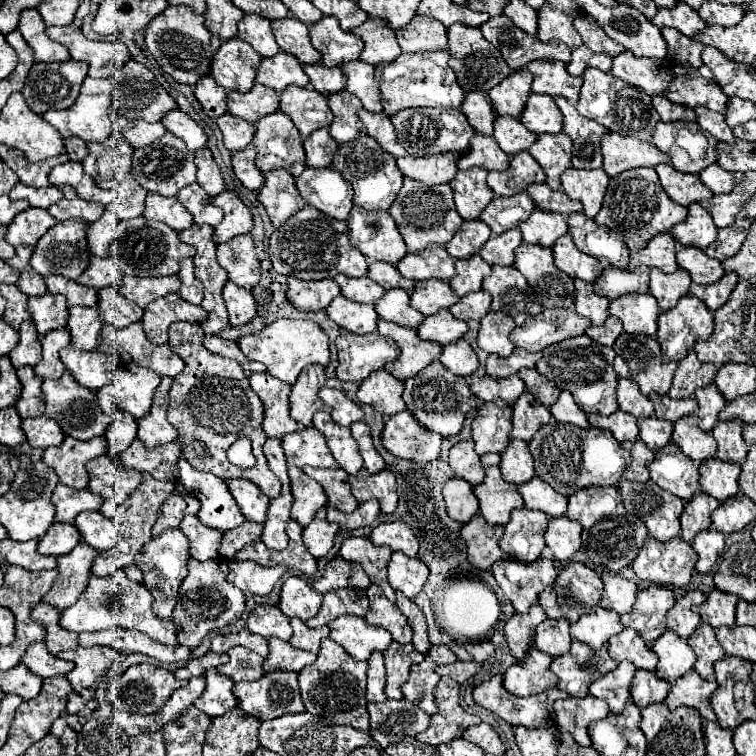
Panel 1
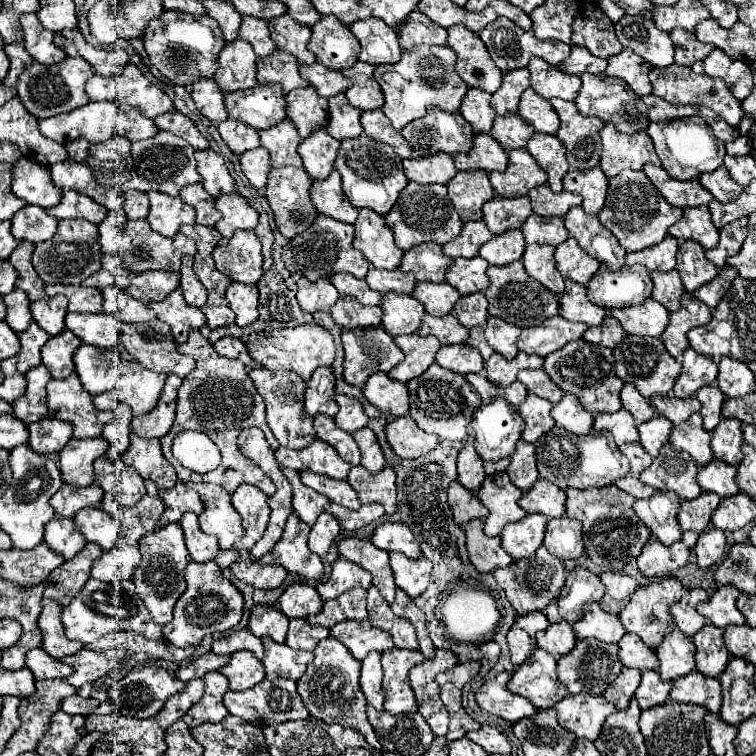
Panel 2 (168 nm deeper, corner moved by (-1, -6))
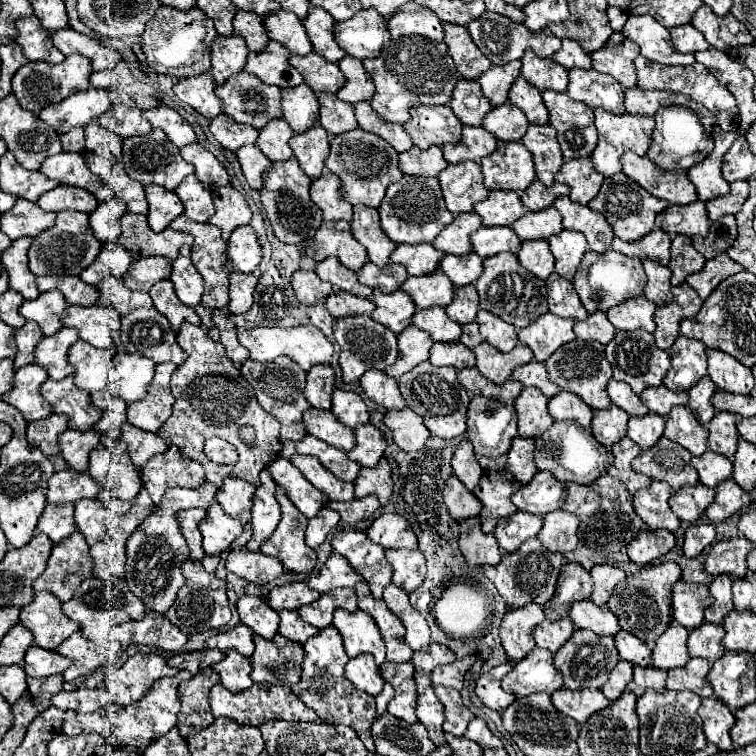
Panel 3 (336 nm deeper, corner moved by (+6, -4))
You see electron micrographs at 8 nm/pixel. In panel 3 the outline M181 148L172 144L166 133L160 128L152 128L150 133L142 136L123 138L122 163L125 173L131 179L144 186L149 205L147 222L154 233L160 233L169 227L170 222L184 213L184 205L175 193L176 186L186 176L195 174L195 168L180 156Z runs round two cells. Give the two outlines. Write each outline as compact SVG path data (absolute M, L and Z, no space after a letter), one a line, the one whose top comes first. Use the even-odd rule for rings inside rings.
M152 128L147 135L123 138L122 163L124 163L125 173L131 179L140 182L142 186L155 184L175 192L176 186L182 179L195 174L195 168L182 159L180 150L181 148L172 144L160 128Z
M155 184L145 185L144 191L149 205L147 222L154 233L164 231L173 219L184 213L184 205L175 192Z

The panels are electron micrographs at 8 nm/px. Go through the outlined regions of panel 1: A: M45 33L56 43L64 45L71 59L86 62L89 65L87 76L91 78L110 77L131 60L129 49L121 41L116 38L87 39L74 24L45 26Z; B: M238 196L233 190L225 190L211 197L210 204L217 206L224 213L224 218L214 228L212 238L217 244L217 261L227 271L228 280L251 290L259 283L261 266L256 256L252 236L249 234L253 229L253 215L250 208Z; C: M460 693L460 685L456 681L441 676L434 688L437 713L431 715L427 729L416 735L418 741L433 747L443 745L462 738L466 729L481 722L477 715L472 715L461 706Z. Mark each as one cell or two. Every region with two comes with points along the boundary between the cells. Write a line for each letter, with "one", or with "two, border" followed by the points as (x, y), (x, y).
A: one
B: two, border (248, 234), (234, 236), (225, 243), (217, 245)
C: one

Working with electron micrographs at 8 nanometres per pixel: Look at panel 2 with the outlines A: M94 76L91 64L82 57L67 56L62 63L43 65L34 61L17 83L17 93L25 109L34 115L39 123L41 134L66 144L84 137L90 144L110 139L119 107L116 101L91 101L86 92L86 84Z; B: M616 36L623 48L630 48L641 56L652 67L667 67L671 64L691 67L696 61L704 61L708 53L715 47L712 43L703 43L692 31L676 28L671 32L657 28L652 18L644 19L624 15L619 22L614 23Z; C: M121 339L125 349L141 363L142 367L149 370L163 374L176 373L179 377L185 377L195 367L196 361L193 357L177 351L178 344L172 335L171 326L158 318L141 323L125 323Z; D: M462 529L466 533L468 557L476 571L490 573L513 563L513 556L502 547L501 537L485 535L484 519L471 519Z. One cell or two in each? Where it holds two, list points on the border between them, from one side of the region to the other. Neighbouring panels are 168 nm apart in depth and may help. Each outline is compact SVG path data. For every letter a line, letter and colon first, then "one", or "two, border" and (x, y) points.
A: two, border (90, 100), (72, 110), (38, 120)
B: two, border (670, 32), (673, 47), (674, 61)
C: one
D: one

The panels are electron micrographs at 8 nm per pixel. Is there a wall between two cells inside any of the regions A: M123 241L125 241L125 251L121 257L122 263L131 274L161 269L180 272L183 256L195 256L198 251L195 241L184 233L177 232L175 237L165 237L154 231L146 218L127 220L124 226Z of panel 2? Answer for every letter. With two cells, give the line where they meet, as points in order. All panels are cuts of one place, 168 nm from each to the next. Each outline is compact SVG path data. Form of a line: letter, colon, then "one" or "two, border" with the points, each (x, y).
A: one

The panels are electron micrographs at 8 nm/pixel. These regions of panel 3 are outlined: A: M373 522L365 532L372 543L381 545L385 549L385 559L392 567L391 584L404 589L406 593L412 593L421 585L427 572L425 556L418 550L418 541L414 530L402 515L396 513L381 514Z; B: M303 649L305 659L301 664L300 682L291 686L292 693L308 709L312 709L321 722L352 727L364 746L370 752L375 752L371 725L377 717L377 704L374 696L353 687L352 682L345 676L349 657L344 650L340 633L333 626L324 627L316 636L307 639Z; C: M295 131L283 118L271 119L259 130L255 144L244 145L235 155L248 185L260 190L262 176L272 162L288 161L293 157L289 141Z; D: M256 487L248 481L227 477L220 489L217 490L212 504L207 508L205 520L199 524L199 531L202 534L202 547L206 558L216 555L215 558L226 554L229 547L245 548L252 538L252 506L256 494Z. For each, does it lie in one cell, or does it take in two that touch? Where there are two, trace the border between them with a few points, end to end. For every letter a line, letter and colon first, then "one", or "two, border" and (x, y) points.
A: two, border (417, 548), (388, 548), (385, 550)
B: one
C: two, border (256, 144), (259, 150), (269, 160), (273, 161)
D: two, border (215, 497), (219, 505), (228, 514), (241, 522), (241, 532), (232, 542), (232, 546)

